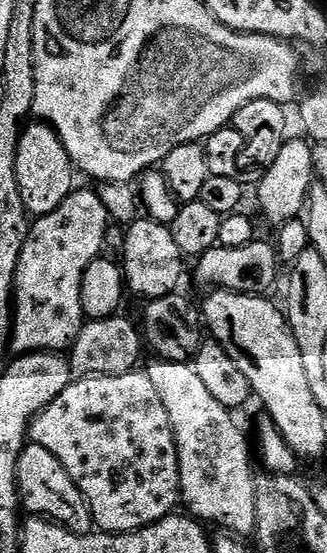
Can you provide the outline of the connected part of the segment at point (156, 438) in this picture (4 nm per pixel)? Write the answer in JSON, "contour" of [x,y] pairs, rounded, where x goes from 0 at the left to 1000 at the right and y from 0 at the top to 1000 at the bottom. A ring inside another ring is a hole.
{"contour":[[[398,673],[376,680],[339,680],[336,684],[235,684],[193,709],[180,709],[180,716],[168,716],[168,723],[156,723],[156,731],[144,731],[144,738],[122,741],[101,754],[101,763],[89,770],[86,797],[119,810],[144,810],[144,817],[156,817],[156,825],[168,825],[168,832],[180,832],[180,839],[193,839],[193,846],[205,846],[205,861],[217,861],[217,868],[229,872],[242,890],[254,890],[254,897],[278,919],[287,953],[324,966],[404,966],[413,958],[434,958],[440,951],[468,951],[486,940],[514,937],[520,929],[532,928],[538,915],[529,913],[544,913],[554,890],[547,825],[523,774],[523,758],[511,754],[511,738],[498,738],[498,723],[486,723],[486,709],[474,709],[453,675],[419,675]]]}

